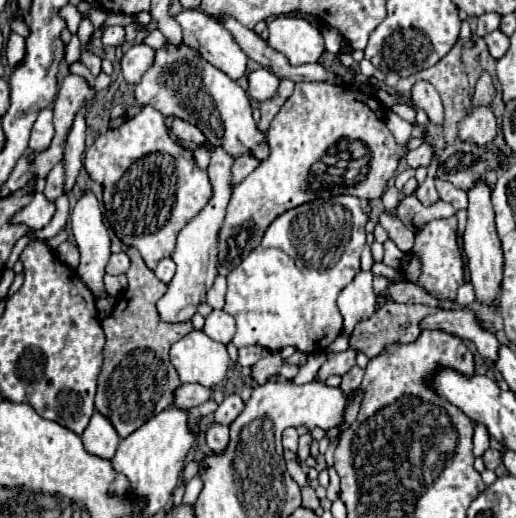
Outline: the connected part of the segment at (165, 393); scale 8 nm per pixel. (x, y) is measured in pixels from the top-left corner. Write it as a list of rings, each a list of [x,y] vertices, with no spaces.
[[[127,248],[127,256],[131,258],[131,268],[125,272],[129,286],[117,300],[109,318],[101,320],[107,344],[103,350],[105,360],[95,396],[95,408],[111,420],[121,438],[127,438],[163,408],[173,404],[173,392],[181,386],[181,382],[169,362],[169,348],[193,330],[191,322],[165,324],[159,320],[155,304],[165,294],[167,286],[145,266],[135,248]]]

